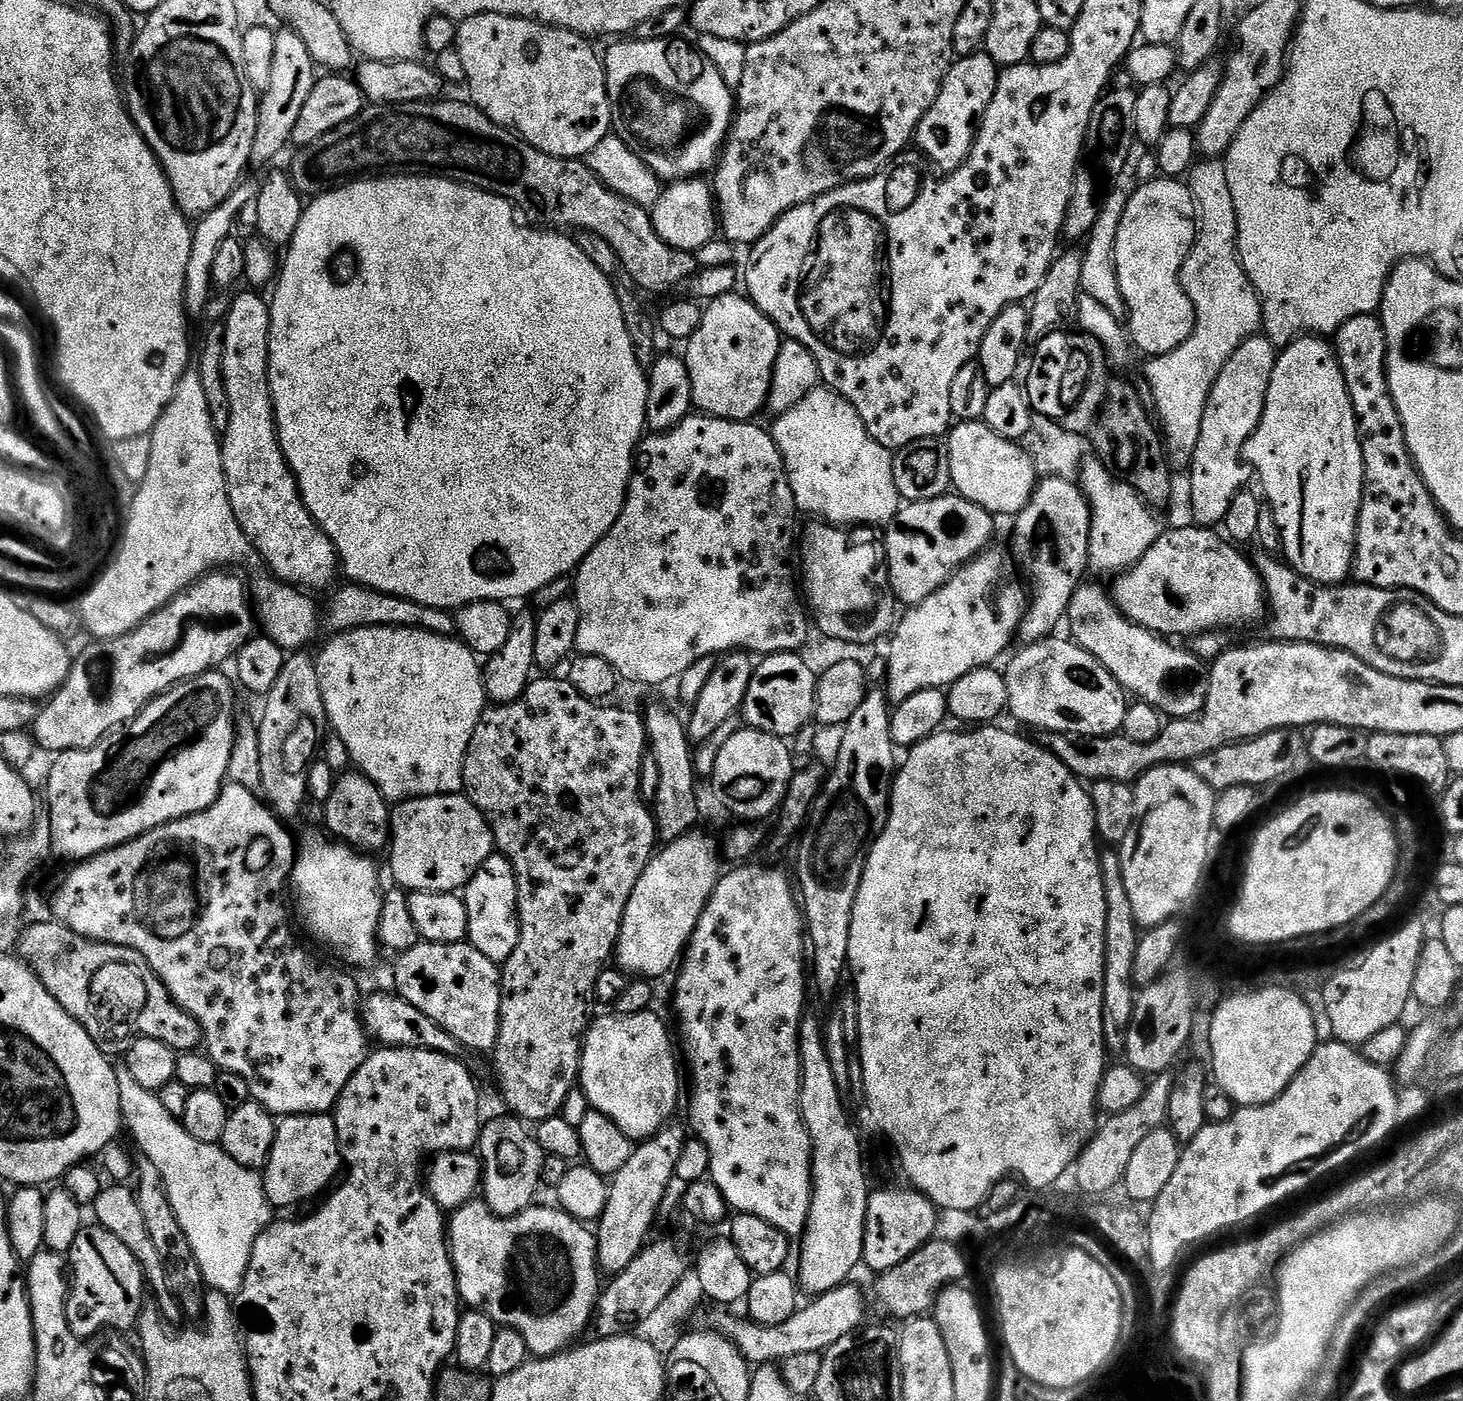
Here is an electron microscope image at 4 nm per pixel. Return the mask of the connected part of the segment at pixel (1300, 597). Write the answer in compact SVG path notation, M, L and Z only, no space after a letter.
M1260 554L1260 557L1255 557L1254 563L1264 582L1266 608L1270 613L1267 624L1269 623L1268 628L1272 631L1273 641L1341 648L1343 652L1354 654L1362 662L1378 670L1378 660L1370 661L1370 642L1374 632L1372 628L1382 606L1396 598L1396 590L1355 582L1331 586L1316 584L1300 572L1295 572L1291 564L1272 554Z

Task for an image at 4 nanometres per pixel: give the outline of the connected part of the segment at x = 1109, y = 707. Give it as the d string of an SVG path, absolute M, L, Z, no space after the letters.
M1045 638L1036 641L1035 644L1024 644L1021 647L1021 652L1009 662L1008 668L1005 667L1003 669L1004 681L1006 682L1006 694L1008 695L1007 711L1010 713L1010 716L1012 712L1014 719L1021 720L1022 723L1029 724L1030 727L1036 728L1035 730L1039 730L1040 732L1066 732L1070 736L1110 736L1119 733L1124 727L1126 710L1130 703L1123 686L1085 648L1081 648L1079 644L1068 638L1065 638L1065 640L1056 639Z

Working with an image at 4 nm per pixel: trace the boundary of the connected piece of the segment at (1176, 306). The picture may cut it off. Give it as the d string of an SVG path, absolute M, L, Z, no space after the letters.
M1153 178L1139 185L1140 189L1128 197L1128 205L1118 226L1118 238L1114 246L1118 286L1124 299L1126 332L1131 343L1151 358L1170 354L1182 342L1190 338L1196 325L1194 306L1180 285L1180 271L1185 258L1196 241L1196 208L1192 205L1192 195L1187 183L1180 178Z

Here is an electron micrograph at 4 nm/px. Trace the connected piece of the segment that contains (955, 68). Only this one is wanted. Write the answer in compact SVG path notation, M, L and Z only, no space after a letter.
M983 50L973 52L971 56L959 57L949 68L934 106L916 127L914 137L915 147L927 159L929 156L941 168L941 173L947 174L962 167L972 152L980 121L992 107L992 100L996 97L1000 73L1001 69Z

